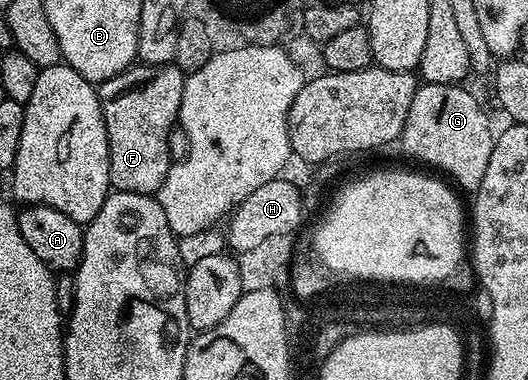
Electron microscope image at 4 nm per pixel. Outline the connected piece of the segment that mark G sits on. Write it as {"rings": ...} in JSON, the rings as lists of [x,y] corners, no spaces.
{"rings":[[[420,83],[409,106],[409,118],[405,118],[401,145],[413,159],[431,168],[440,168],[444,177],[452,176],[447,178],[460,189],[463,187],[467,194],[474,194],[481,186],[481,178],[485,178],[496,133],[491,132],[491,124],[478,98],[465,89],[463,84]]]}

